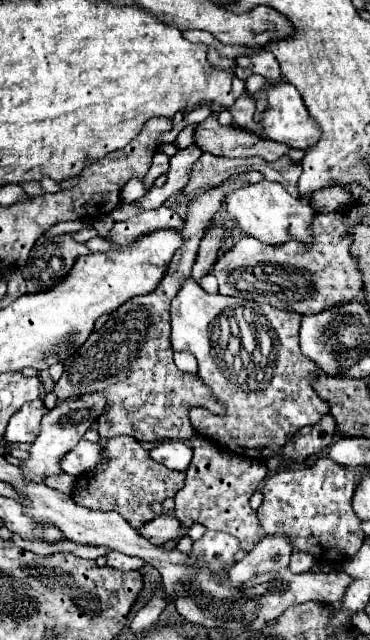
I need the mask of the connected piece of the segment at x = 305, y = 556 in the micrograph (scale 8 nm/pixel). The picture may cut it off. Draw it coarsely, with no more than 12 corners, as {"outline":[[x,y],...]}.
{"outline":[[294,551],[289,569],[298,574],[309,571],[316,559],[304,551]]}

